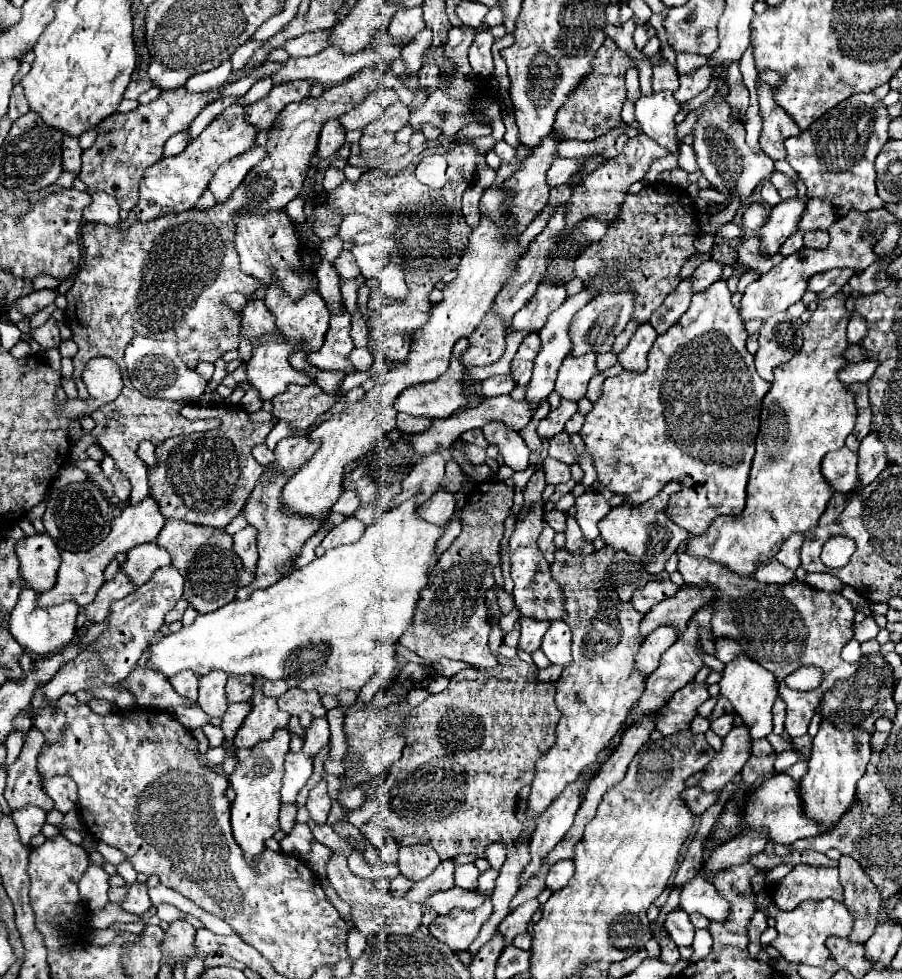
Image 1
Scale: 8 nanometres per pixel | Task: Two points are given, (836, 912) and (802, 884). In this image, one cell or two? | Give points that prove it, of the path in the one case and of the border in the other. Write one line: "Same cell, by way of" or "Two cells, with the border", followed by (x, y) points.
Two cells, with the border (773, 903), (781, 910), (791, 911), (808, 899), (821, 901), (822, 899), (830, 898), (839, 902), (843, 901)

